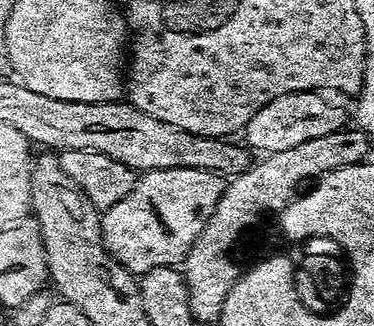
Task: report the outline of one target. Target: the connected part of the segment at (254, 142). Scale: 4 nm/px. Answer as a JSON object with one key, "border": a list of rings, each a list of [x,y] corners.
{"border":[[[321,92],[285,93],[272,103],[260,107],[252,119],[248,119],[244,130],[245,144],[259,154],[269,155],[288,151],[291,147],[300,147],[300,143],[308,143],[308,139],[320,139],[320,135],[332,135],[343,128],[342,109],[329,101],[329,96]]]}

